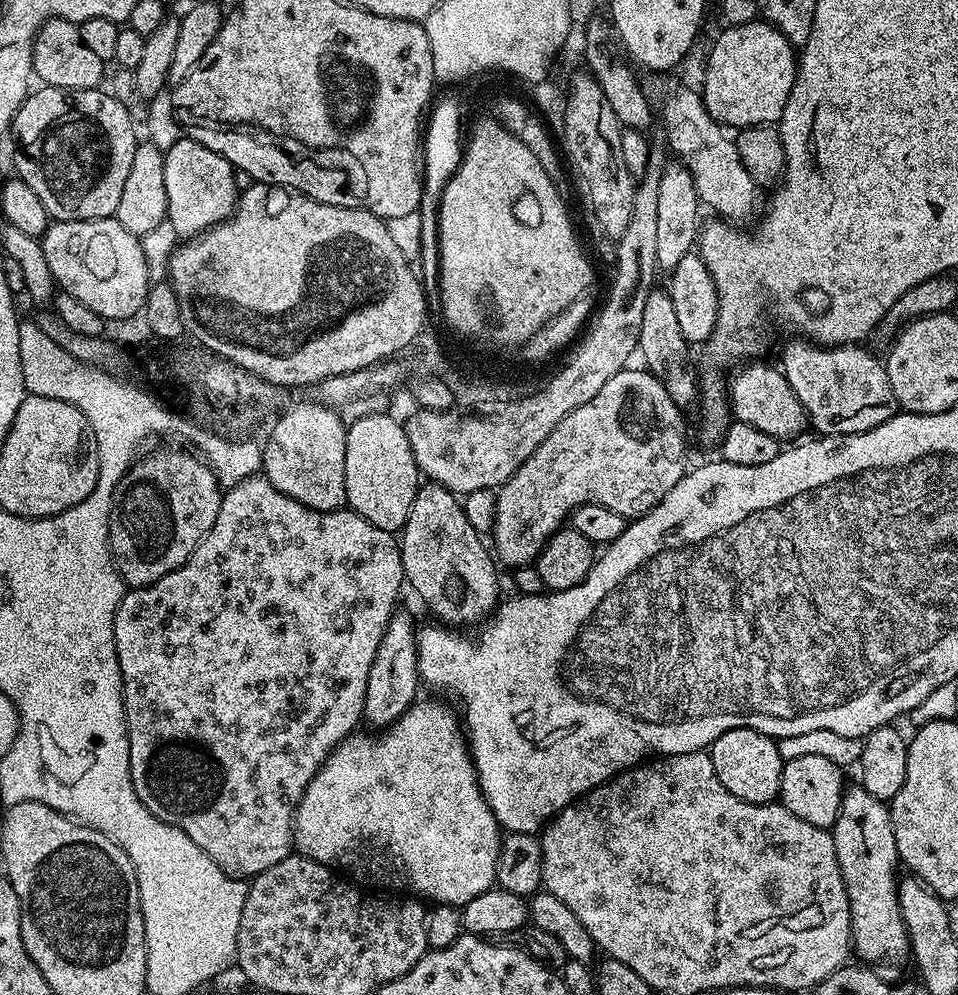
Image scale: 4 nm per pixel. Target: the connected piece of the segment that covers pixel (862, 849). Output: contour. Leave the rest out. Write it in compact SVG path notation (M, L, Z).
M845 787L836 823L830 831L834 850L838 854L838 866L848 891L855 955L864 962L888 960L903 952L905 955L909 951L908 935L902 920L902 910L898 906L898 857L889 805L874 798L874 794L865 788Z

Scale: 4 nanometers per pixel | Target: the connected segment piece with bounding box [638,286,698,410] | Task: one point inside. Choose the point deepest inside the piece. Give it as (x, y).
(666, 352)

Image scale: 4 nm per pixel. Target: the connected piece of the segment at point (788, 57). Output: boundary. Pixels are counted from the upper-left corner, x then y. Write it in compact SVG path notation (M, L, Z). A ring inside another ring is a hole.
M760 18L723 30L713 42L704 68L704 109L712 120L728 130L755 124L775 125L796 81L797 49L773 24Z

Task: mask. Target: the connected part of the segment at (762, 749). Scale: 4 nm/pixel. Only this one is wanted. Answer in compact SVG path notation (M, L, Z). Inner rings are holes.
M731 728L713 742L710 755L718 782L722 782L734 798L742 798L742 802L751 804L770 804L779 797L786 761L780 756L779 746L773 737L753 728Z

